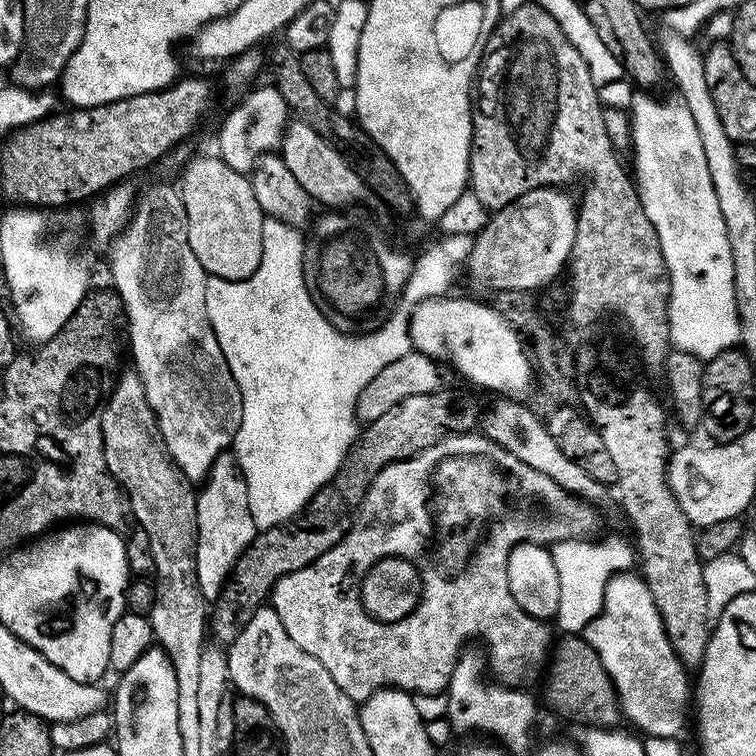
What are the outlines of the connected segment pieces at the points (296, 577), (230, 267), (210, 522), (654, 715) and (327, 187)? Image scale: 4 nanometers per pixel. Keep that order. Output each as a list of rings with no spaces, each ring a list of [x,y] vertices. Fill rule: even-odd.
[[[504,524],[483,545],[474,566],[457,581],[442,582],[430,573],[428,596],[420,598],[410,615],[393,624],[384,624],[364,611],[350,581],[352,570],[344,570],[344,564],[348,564],[345,547],[336,545],[310,566],[277,580],[270,593],[270,606],[278,614],[286,634],[326,667],[338,688],[353,703],[364,703],[380,688],[401,688],[408,692],[408,686],[416,686],[416,678],[424,678],[424,662],[456,662],[466,645],[476,640],[472,630],[478,628],[476,620],[482,616],[480,610],[486,604],[466,600],[494,598],[494,594],[486,596],[486,590],[498,590],[498,562],[508,562],[512,547],[520,543],[521,536],[524,524]]]
[[[217,155],[200,156],[185,166],[178,195],[186,210],[190,250],[194,250],[194,258],[198,258],[205,273],[223,280],[244,280],[254,276],[262,258],[262,226],[266,217],[262,206],[258,206],[258,198],[254,198],[251,179],[245,173],[230,170],[230,166]]]
[[[231,451],[222,452],[214,458],[202,487],[196,498],[196,581],[205,601],[212,602],[223,590],[238,558],[246,546],[250,546],[258,529],[250,514],[246,478]]]
[[[631,571],[611,576],[604,591],[604,604],[599,614],[584,627],[582,635],[597,652],[602,666],[608,671],[616,688],[619,711],[624,716],[628,715],[629,722],[637,724],[644,731],[645,737],[661,736],[667,740],[679,737],[684,723],[687,720],[689,723],[690,720],[690,672],[676,657],[670,638],[664,633],[660,611],[643,576]]]
[[[293,119],[284,129],[284,138],[280,141],[278,155],[284,159],[284,165],[298,178],[302,190],[310,194],[317,205],[328,204],[329,209],[340,210],[344,204],[356,204],[366,196],[366,185],[355,168],[342,155],[341,149],[325,142],[310,126]]]

